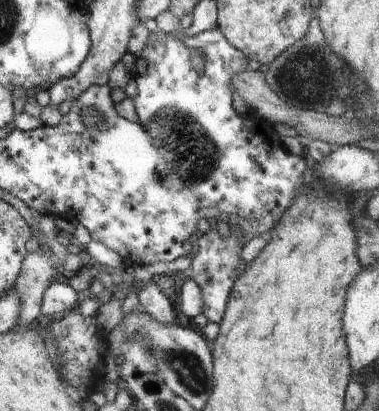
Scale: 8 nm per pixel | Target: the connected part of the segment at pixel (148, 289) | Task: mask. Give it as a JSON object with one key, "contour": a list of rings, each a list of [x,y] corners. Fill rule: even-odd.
{"contour":[[[155,279],[142,283],[137,291],[141,310],[146,311],[152,318],[161,323],[177,323],[178,314],[172,297],[168,297],[159,290]]]}

